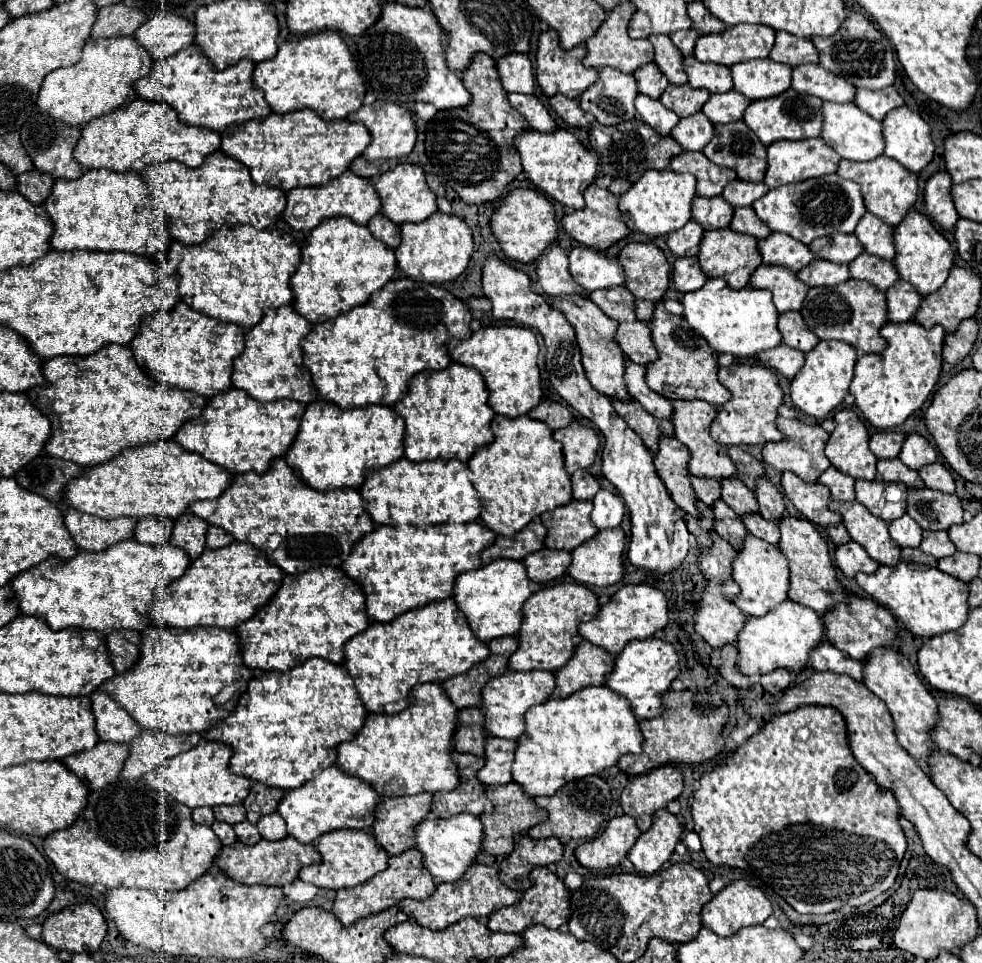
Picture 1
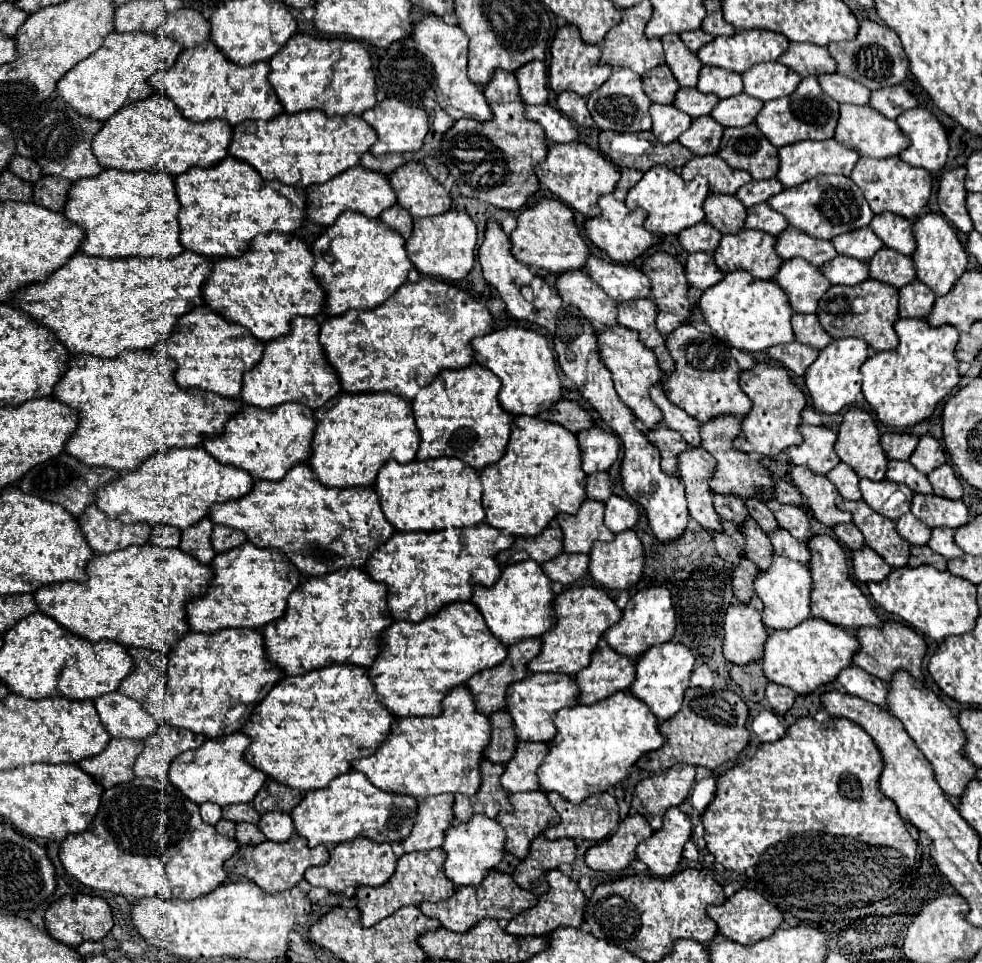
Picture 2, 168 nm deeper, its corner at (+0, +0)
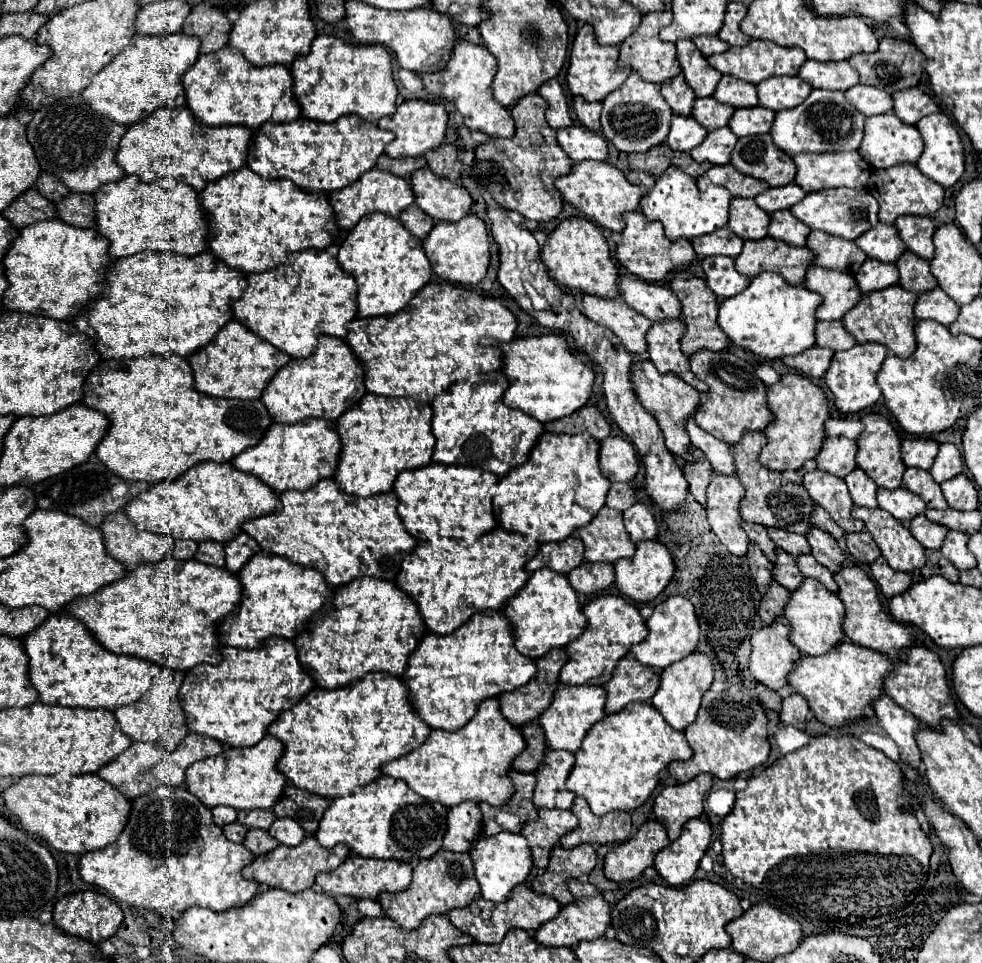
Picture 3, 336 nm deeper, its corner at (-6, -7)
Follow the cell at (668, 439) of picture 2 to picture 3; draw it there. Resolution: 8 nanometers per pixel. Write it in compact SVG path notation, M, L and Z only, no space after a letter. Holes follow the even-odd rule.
M689 448L693 462L683 462L683 476L689 482L689 492L699 504L705 504L705 488L709 484L709 472L713 472L711 464L697 448Z

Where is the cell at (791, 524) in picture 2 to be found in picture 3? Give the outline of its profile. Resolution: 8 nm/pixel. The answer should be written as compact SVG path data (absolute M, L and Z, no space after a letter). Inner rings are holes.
M809 528L805 538L811 546L811 554L815 556L815 560L821 562L831 572L837 572L837 568L845 562L845 554L839 548L839 542L819 528Z

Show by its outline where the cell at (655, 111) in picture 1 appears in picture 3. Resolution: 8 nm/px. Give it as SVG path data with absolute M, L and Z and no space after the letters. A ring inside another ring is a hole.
M673 116L667 144L671 150L689 152L697 144L701 144L705 134L707 134L707 130L701 124L697 124L697 120L693 120L691 116Z

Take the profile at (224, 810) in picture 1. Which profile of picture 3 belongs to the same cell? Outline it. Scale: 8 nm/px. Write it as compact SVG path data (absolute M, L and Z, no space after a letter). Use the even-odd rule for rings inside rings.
M239 810L237 812L237 822L243 824L245 828L259 828L267 830L273 824L275 816L271 810Z

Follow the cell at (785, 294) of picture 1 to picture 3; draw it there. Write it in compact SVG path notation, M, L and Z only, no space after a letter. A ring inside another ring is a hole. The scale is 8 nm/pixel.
M819 266L807 268L803 286L823 298L817 308L817 320L839 320L849 308L853 308L853 304L857 304L861 296L851 274L833 272Z

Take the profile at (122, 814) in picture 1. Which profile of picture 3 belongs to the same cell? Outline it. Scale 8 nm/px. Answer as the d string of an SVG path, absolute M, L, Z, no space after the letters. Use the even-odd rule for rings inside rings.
M159 786L149 794L131 800L131 812L117 842L87 852L79 858L79 874L87 884L93 884L129 906L147 910L173 910L179 915L191 906L211 908L215 912L241 906L257 894L259 884L241 876L243 866L253 860L253 854L243 846L227 840L211 818L211 810L203 806L191 792L181 786Z

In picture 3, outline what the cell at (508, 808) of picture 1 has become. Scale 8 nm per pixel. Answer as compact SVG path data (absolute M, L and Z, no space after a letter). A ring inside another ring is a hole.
M537 810L537 820L525 824L521 836L531 844L531 858L537 868L547 868L549 852L559 844L559 838L577 826L577 818L571 810Z

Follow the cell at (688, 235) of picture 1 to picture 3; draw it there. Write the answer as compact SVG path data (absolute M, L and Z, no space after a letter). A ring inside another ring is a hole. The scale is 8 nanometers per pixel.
M721 228L711 234L697 236L691 240L691 244L693 244L693 250L699 258L717 256L717 254L735 258L743 248L743 240L739 236L735 236L733 232L729 232L729 228Z

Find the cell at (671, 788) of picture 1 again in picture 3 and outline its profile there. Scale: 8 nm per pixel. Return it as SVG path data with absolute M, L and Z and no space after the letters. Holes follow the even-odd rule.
M697 774L693 780L667 786L657 794L653 802L653 812L657 820L665 826L669 840L677 840L683 824L689 818L697 818L703 814L703 800L711 790L711 784L713 778L709 774Z

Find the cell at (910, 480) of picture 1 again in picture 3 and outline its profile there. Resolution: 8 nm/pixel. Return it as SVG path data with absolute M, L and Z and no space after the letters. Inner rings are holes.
M907 468L905 474L903 474L903 484L901 486L911 490L913 494L921 496L923 502L927 504L927 508L941 508L941 510L947 508L941 486L929 476L927 470Z

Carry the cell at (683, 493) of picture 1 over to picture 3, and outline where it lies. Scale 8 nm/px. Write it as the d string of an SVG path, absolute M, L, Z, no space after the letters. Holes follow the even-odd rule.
M721 472L711 474L711 482L707 488L707 520L721 544L735 556L745 556L749 538L741 530L741 516L737 512L737 504L743 496L741 482L737 476L727 476Z

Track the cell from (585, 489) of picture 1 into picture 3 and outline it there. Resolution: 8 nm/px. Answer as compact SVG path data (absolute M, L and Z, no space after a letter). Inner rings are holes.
M613 482L609 492L607 492L607 506L609 508L615 508L615 510L625 510L629 506L633 506L637 500L635 500L635 492L633 492L633 486L631 484L619 484L619 482Z

